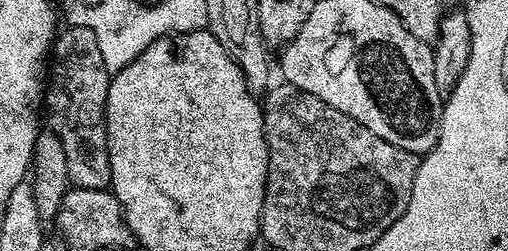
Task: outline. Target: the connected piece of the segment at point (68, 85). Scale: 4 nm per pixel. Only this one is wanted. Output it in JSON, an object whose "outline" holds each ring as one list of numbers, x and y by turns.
{"outline":[[66,26,55,37,48,62,48,89,44,94,44,118,60,138,67,160,69,185,104,190,110,186,110,161,106,135,106,101,112,77,106,69,96,32,92,28]]}

